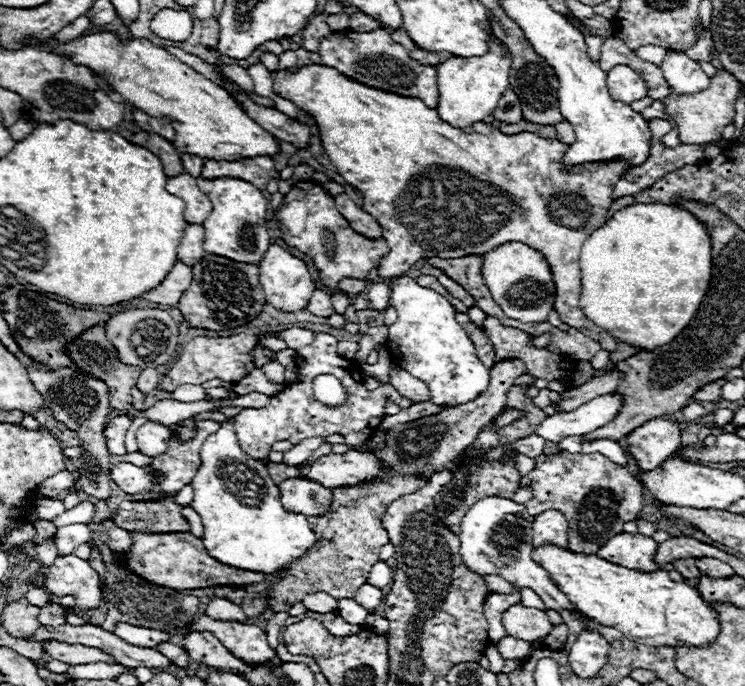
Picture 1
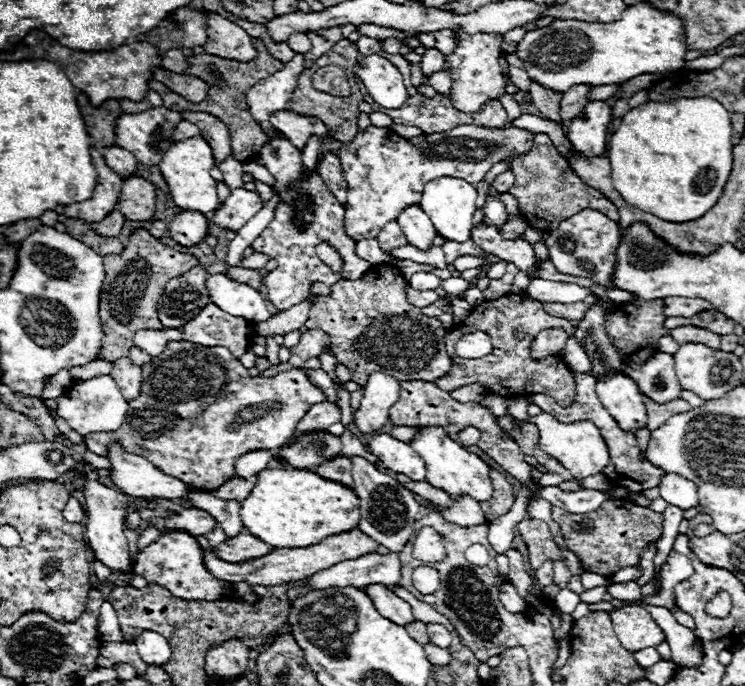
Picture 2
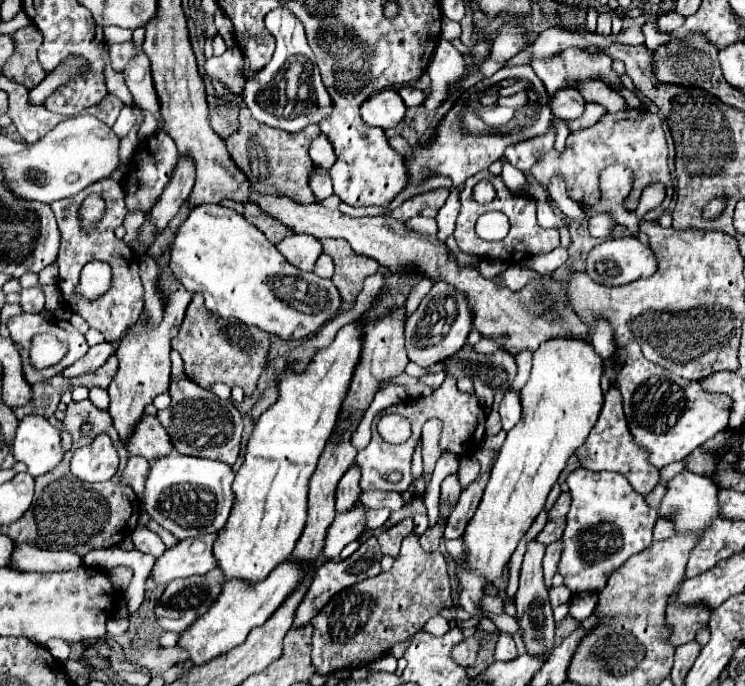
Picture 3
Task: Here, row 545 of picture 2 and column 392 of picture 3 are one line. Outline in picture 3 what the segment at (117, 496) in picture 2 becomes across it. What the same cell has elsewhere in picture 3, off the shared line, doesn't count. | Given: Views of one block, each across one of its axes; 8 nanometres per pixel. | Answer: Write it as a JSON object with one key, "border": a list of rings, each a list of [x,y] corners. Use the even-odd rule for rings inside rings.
{"border":[[[386,88],[386,90],[370,96],[362,104],[360,114],[366,124],[388,130],[388,128],[396,128],[400,124],[400,120],[406,114],[406,106],[396,90]]]}

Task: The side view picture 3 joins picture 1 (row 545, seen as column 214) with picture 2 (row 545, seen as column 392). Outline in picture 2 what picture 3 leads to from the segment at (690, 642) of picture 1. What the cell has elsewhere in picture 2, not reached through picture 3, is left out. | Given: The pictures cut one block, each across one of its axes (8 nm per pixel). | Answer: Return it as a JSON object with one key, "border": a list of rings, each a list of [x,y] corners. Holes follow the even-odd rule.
{"border":[[[264,468],[256,474],[256,484],[250,496],[240,502],[240,518],[242,518],[242,526],[250,534],[254,534],[256,538],[260,538],[262,542],[274,548],[306,548],[306,546],[318,544],[320,540],[332,534],[340,534],[340,532],[348,532],[356,528],[360,512],[358,512],[358,496],[354,490],[348,490],[336,482],[328,482],[308,470],[290,470],[290,468],[268,470]]]}

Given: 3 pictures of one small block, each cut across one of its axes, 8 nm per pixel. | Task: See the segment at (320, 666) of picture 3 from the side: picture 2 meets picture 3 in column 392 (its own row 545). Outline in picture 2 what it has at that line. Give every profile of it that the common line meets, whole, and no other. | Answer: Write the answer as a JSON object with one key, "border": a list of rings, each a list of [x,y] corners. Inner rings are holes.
{"border":[[[608,500],[594,510],[594,514],[570,514],[566,510],[552,508],[552,520],[558,522],[566,546],[580,558],[582,568],[602,576],[610,576],[610,572],[632,566],[632,560],[640,558],[642,548],[662,536],[662,514],[636,506],[630,500]]]}

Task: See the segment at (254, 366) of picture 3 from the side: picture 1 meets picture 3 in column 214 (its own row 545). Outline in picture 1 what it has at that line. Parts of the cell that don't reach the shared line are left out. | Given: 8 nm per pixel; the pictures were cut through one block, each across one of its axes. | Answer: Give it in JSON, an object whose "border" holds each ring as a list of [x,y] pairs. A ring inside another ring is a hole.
{"border":[[[498,362],[490,370],[490,386],[476,400],[444,408],[434,416],[418,418],[414,422],[398,424],[384,436],[384,448],[376,450],[374,456],[390,466],[380,478],[362,482],[356,486],[342,486],[332,490],[332,504],[322,516],[310,516],[308,522],[318,534],[318,542],[298,560],[294,566],[274,576],[270,590],[270,610],[302,602],[304,594],[326,592],[334,598],[354,598],[358,588],[368,582],[370,568],[378,562],[378,552],[390,542],[388,532],[382,526],[382,516],[390,502],[400,496],[418,492],[424,488],[432,474],[444,470],[464,448],[468,448],[478,430],[488,424],[506,402],[506,392],[514,386],[514,380],[524,374],[522,362]]]}

